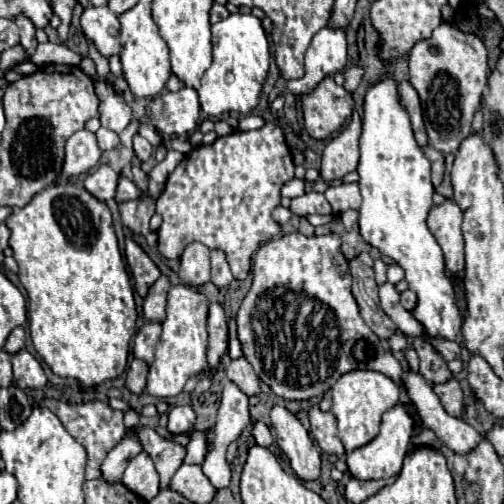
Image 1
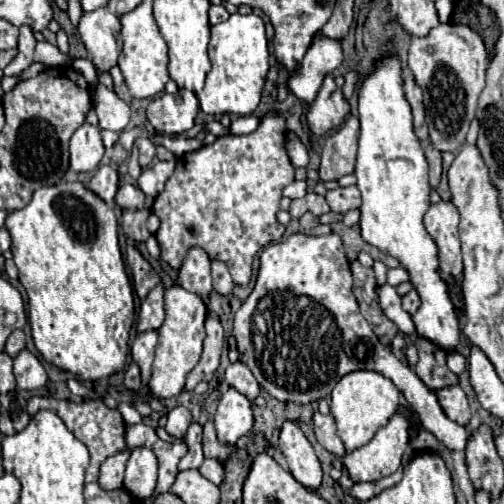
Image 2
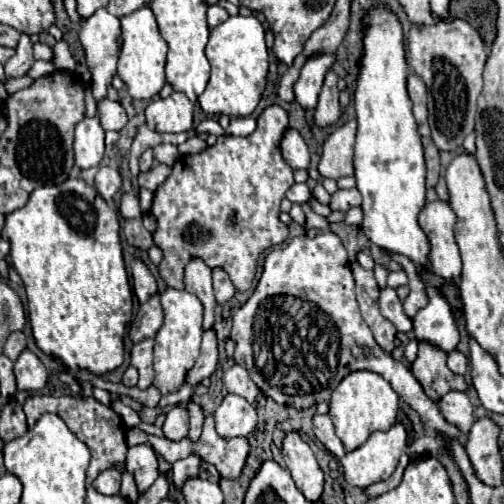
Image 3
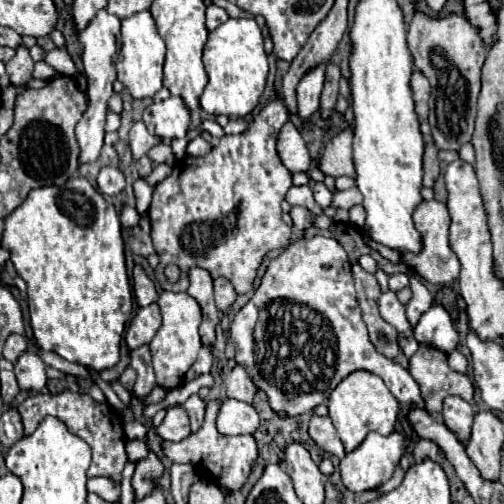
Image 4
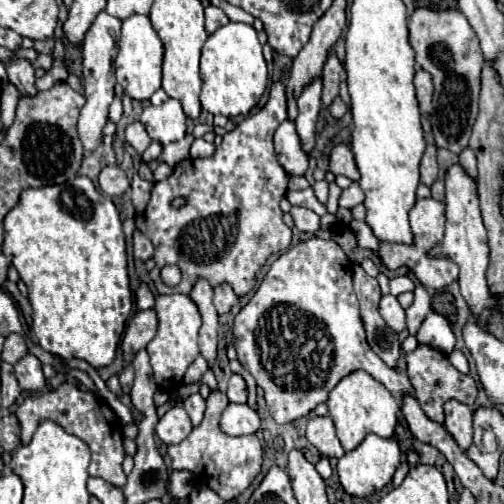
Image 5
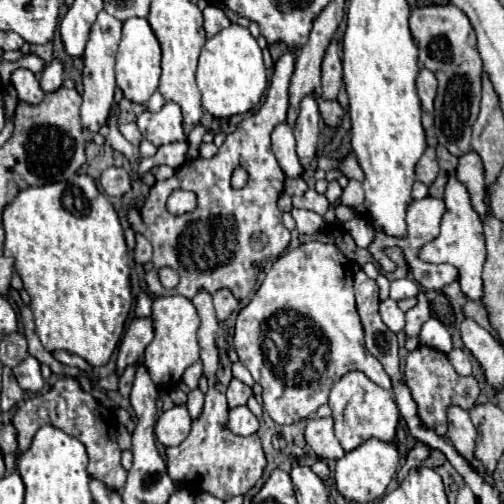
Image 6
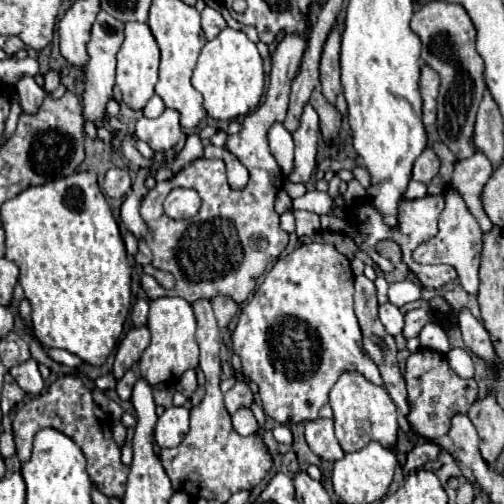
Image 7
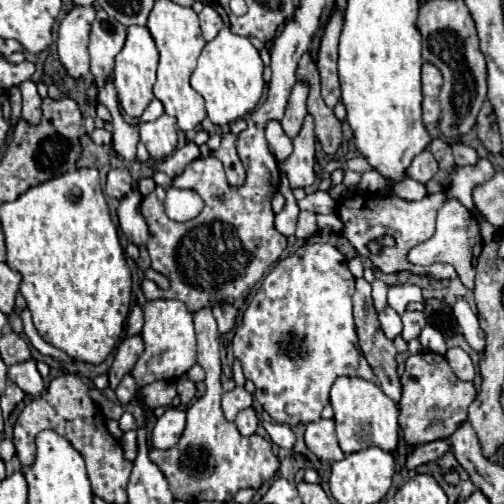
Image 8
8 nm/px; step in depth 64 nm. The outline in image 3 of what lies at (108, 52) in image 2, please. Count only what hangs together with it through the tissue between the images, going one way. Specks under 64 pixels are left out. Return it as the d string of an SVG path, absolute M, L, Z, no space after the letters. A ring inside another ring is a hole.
M106 8L96 10L80 24L80 44L86 52L86 66L92 74L92 96L102 102L108 86L116 74L116 60L120 54L120 20Z

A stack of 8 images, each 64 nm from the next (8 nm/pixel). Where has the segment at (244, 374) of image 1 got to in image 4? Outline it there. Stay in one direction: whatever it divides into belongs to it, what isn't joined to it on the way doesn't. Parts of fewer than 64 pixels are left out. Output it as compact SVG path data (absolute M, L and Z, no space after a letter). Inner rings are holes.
M236 366L230 372L230 376L226 378L226 390L228 390L228 398L242 400L242 402L252 402L256 394L256 386L252 384L250 376L242 366Z

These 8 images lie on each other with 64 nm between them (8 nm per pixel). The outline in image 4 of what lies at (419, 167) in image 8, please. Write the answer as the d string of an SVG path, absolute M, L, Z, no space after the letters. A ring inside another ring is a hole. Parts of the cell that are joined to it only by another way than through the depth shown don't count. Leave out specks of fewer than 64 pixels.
M426 144L424 150L424 186L432 188L438 178L438 148L434 144Z

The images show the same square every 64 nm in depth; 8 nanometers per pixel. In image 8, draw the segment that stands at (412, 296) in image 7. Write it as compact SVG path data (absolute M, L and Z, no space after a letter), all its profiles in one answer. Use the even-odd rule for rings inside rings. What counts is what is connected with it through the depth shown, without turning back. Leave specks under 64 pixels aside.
M402 284L402 286L392 286L388 290L388 306L396 310L398 314L404 314L408 302L422 302L422 290L418 286Z

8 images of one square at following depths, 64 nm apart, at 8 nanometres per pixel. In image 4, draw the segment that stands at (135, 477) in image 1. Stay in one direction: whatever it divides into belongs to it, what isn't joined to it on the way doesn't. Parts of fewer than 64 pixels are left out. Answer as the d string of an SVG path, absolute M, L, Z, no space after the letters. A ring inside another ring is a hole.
M128 440L126 442L126 454L128 454L128 460L130 462L142 460L144 458L144 452L148 452L148 450L144 448L144 442L142 440Z

